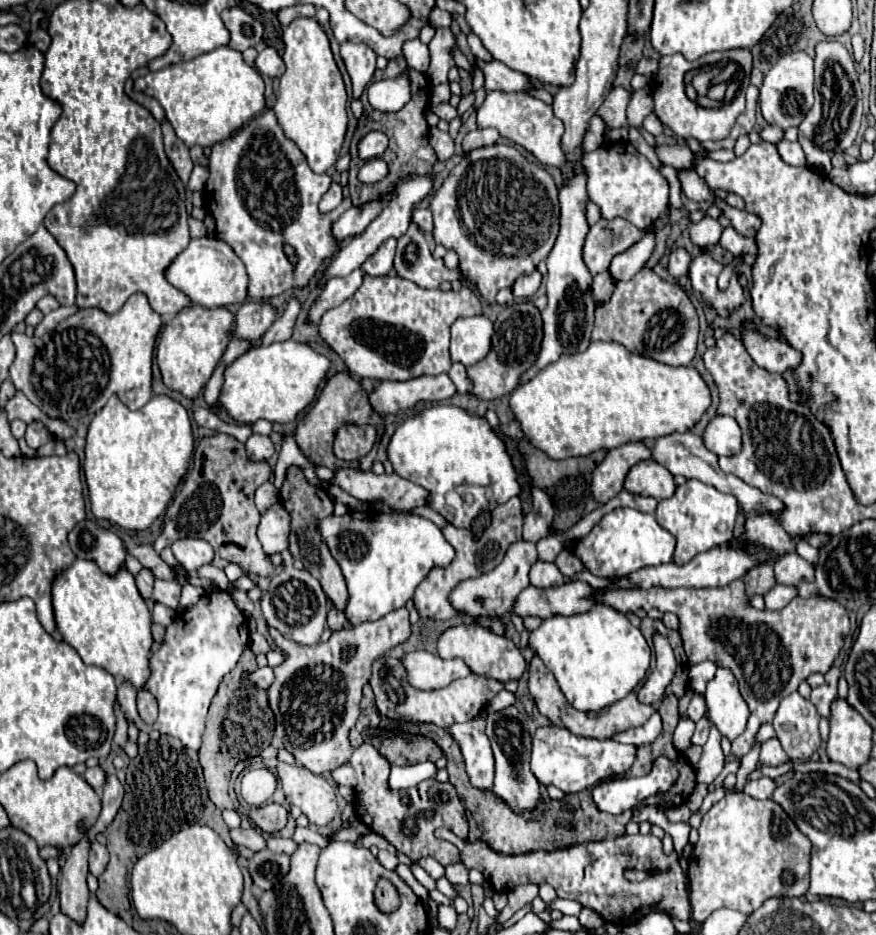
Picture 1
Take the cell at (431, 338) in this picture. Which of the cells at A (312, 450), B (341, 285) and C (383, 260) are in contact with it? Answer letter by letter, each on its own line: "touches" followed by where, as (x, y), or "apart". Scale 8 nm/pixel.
A: touches (354, 375)
B: touches (342, 302)
C: touches (375, 276)

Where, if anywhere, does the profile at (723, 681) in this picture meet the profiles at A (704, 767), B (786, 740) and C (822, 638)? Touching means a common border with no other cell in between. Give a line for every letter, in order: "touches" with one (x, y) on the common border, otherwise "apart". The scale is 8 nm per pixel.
A: touches (717, 729)
B: apart
C: touches (740, 695)

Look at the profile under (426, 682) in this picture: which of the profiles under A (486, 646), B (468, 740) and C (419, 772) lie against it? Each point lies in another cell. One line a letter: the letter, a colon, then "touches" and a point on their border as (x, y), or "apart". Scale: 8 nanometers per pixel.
A: touches (456, 657)
B: apart
C: apart

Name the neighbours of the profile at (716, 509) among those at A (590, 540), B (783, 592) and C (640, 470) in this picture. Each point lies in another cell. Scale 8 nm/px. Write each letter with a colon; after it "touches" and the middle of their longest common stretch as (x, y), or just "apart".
A: touches (669, 532)
B: apart
C: touches (670, 496)

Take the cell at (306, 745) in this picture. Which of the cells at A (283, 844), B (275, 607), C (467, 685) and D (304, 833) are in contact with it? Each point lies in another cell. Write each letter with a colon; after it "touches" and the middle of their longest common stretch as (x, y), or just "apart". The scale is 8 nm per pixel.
A: apart
B: touches (291, 639)
C: touches (371, 665)
D: apart

